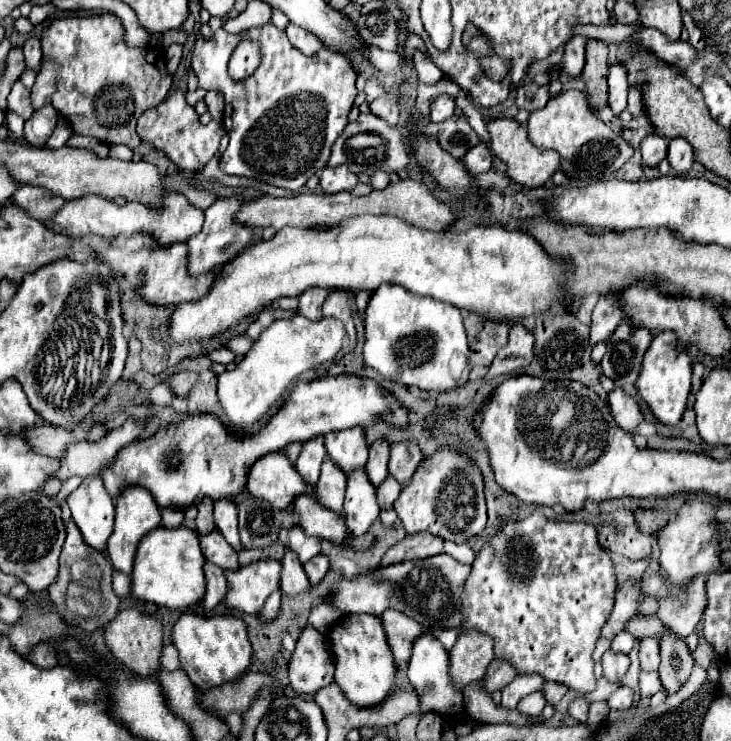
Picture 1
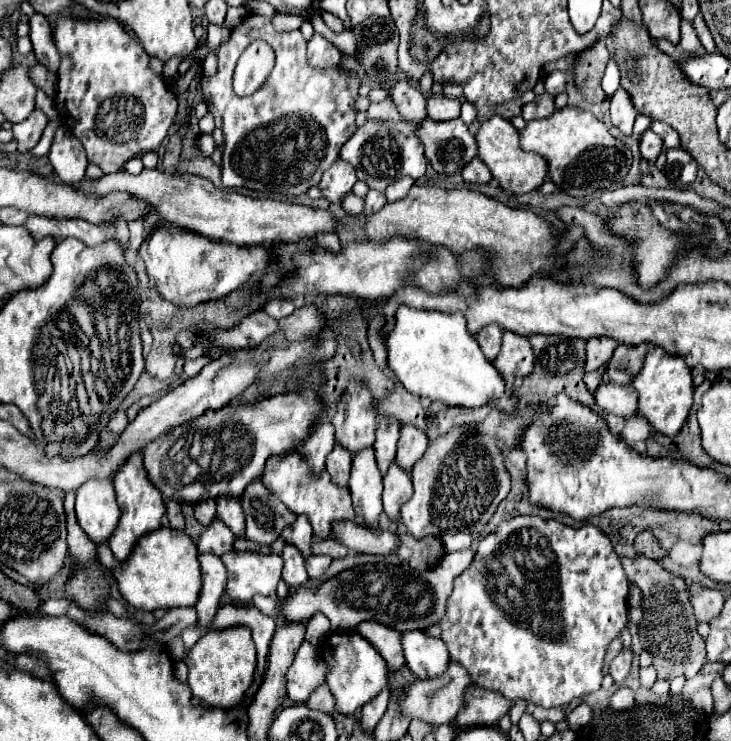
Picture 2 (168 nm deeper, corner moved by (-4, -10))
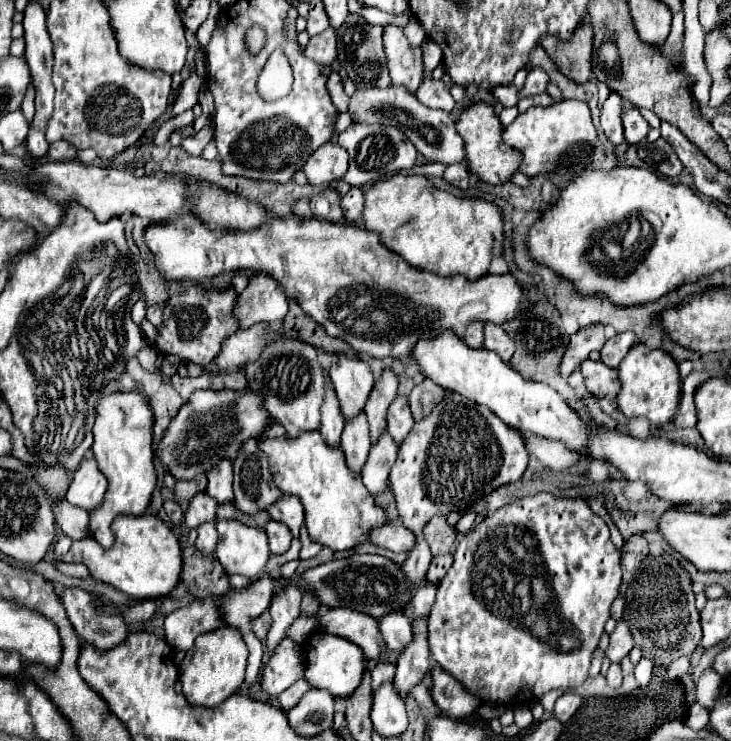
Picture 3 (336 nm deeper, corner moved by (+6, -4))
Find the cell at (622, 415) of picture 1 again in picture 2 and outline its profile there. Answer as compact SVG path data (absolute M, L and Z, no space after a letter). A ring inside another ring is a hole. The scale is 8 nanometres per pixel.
M602 382L594 390L596 404L604 408L610 414L630 418L636 414L638 400L636 400L636 390L632 386L618 386L612 382Z

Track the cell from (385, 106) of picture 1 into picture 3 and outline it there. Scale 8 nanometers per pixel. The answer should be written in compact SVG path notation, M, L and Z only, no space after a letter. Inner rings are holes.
M396 24L384 26L384 50L394 86L404 86L410 94L416 94L422 82L422 50L410 48L404 32Z

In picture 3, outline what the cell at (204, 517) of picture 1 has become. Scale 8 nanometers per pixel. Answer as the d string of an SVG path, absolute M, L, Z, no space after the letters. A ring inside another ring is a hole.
M206 476L188 480L188 482L184 482L184 480L176 482L174 494L176 494L176 500L178 500L178 502L190 502L190 500L192 500L196 494L200 494L202 490L206 490Z

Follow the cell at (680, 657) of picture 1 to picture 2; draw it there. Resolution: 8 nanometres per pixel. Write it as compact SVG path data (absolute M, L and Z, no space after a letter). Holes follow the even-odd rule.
M622 556L622 564L628 580L632 580L642 590L644 616L638 624L638 636L642 640L642 648L654 656L658 678L672 680L676 676L696 676L706 662L706 648L704 638L696 630L696 616L688 600L688 584L680 576L664 570L656 560Z

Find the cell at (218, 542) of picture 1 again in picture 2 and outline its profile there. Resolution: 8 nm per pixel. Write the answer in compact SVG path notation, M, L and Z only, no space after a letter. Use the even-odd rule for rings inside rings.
M218 518L214 520L208 528L202 528L200 540L198 540L198 550L200 554L204 552L214 552L222 556L224 552L230 552L234 548L234 536L232 530Z

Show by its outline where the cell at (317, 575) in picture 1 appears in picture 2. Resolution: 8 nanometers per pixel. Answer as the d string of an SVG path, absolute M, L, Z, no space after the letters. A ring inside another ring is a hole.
M310 556L310 558L306 560L308 576L310 576L310 578L320 578L320 576L328 570L330 562L332 562L330 556Z

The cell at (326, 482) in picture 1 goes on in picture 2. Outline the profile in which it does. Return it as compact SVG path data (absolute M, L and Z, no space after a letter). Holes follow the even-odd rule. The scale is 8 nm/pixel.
M336 444L326 458L326 470L330 472L332 482L336 482L338 486L346 486L350 478L350 464L352 454L346 448L340 448L340 444Z

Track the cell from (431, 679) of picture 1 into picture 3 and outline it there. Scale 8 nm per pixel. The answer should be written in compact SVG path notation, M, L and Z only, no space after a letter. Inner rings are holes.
M390 614L390 618L380 618L378 624L388 650L402 652L414 638L412 622L404 614Z

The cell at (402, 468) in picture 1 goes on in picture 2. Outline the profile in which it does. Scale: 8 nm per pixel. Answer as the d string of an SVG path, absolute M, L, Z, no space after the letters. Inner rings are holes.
M402 426L396 454L398 466L410 472L412 464L416 464L422 458L426 448L428 448L428 436L424 430L418 430L416 426Z

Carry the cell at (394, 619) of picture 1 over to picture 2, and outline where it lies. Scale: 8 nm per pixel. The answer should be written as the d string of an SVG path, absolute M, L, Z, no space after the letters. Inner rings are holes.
M364 622L364 624L358 624L354 630L360 632L364 638L368 638L368 642L376 646L376 650L386 660L386 666L390 670L398 670L400 666L406 664L402 656L402 644L400 644L402 634L396 632L394 628L388 628L376 622Z

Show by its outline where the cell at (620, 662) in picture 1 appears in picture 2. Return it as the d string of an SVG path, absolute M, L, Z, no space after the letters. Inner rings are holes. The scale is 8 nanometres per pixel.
M622 648L622 652L610 662L610 674L616 684L622 684L626 676L630 674L630 664L632 664L632 650Z

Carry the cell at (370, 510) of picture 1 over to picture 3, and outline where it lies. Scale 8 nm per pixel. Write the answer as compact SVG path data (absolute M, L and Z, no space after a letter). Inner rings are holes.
M360 414L358 418L352 418L350 422L346 422L340 446L346 454L348 468L356 474L362 474L364 464L368 460L368 452L372 448L370 430L368 430L368 422L366 422L364 414Z

